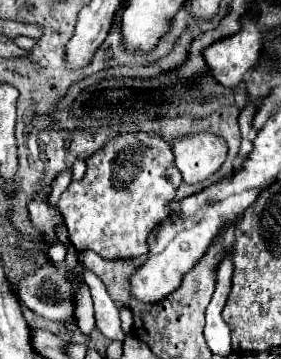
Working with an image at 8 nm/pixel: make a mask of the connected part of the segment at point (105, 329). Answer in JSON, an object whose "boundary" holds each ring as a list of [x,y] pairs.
{"boundary":[[[79,261],[79,265],[86,273],[86,283],[90,287],[90,295],[94,301],[94,319],[96,319],[96,329],[112,339],[112,341],[124,341],[124,331],[120,327],[120,317],[118,317],[118,309],[112,301],[112,297],[108,295],[106,285],[100,281],[100,277],[96,277],[92,271],[86,271],[86,267]]]}

